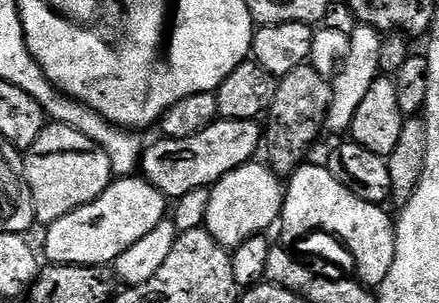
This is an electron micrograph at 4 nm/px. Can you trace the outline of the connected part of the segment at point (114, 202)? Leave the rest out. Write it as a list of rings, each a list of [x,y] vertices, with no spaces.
[[[141,176],[111,181],[95,202],[76,208],[45,227],[45,261],[56,266],[110,266],[136,240],[144,240],[156,224],[164,221],[168,214],[166,205],[166,195]]]

